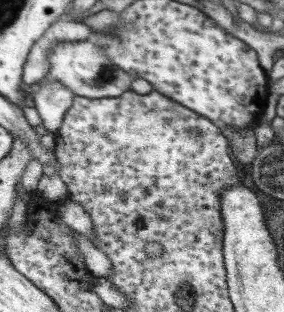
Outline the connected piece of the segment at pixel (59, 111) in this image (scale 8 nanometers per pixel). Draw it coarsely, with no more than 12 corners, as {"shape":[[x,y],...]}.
{"shape":[[45,81],[33,95],[49,134],[60,130],[73,94],[59,81]]}

